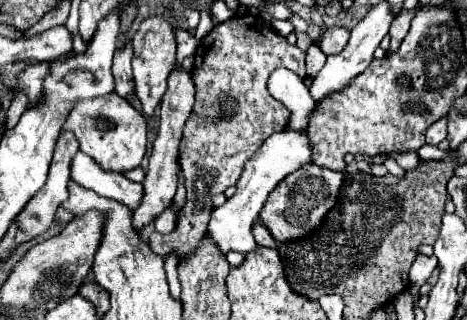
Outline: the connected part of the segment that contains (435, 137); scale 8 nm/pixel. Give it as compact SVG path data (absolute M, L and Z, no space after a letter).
M445 117L439 119L437 123L433 123L433 125L427 129L425 137L427 137L427 143L429 143L429 145L439 145L439 143L447 137L447 121L445 121Z

